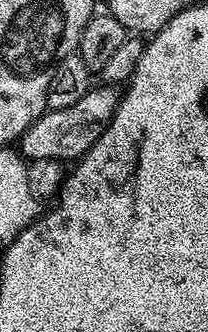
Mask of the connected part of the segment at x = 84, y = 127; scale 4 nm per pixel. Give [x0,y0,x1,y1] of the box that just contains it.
[19,85,122,161]

